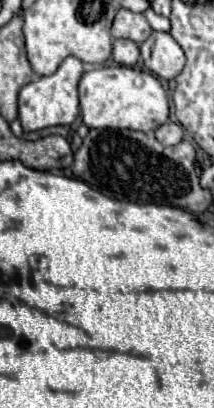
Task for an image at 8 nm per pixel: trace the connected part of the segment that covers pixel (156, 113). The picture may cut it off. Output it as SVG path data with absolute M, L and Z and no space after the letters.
M101 66L85 72L79 80L79 108L87 128L153 132L169 120L169 102L155 76L127 66Z

